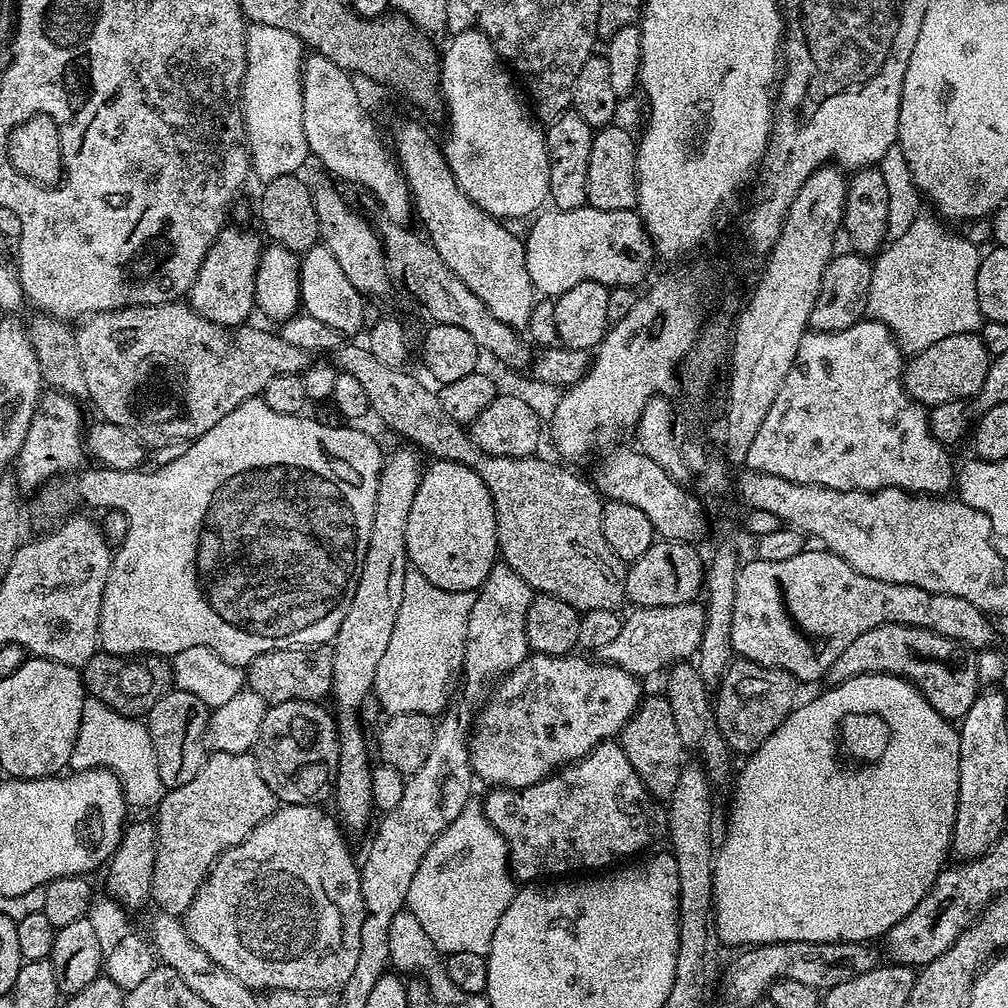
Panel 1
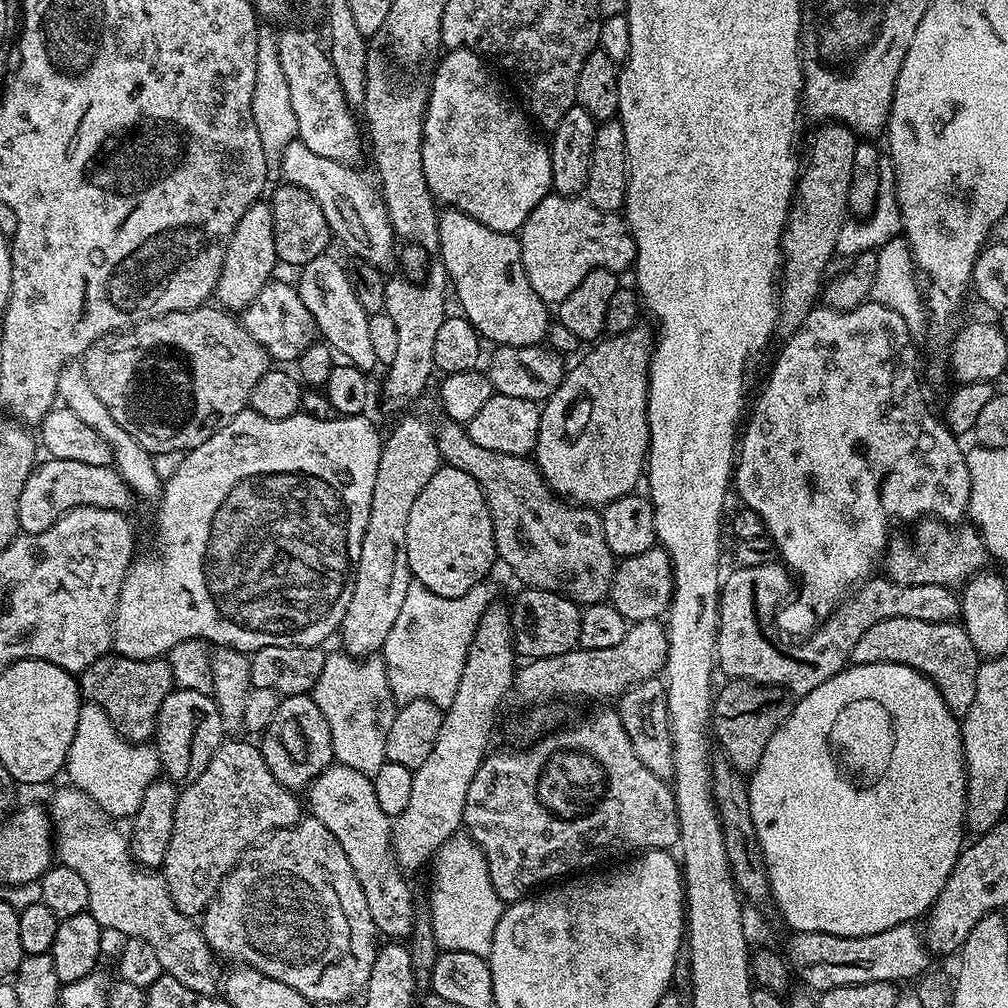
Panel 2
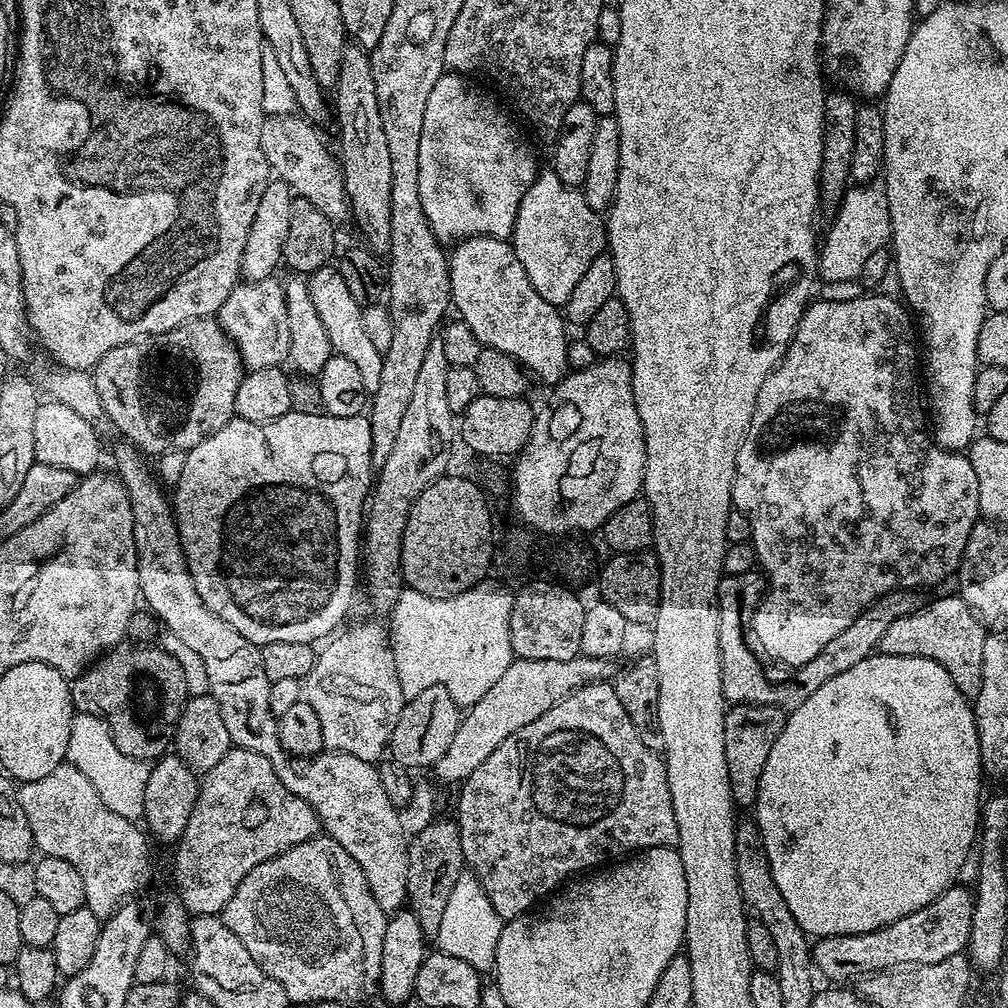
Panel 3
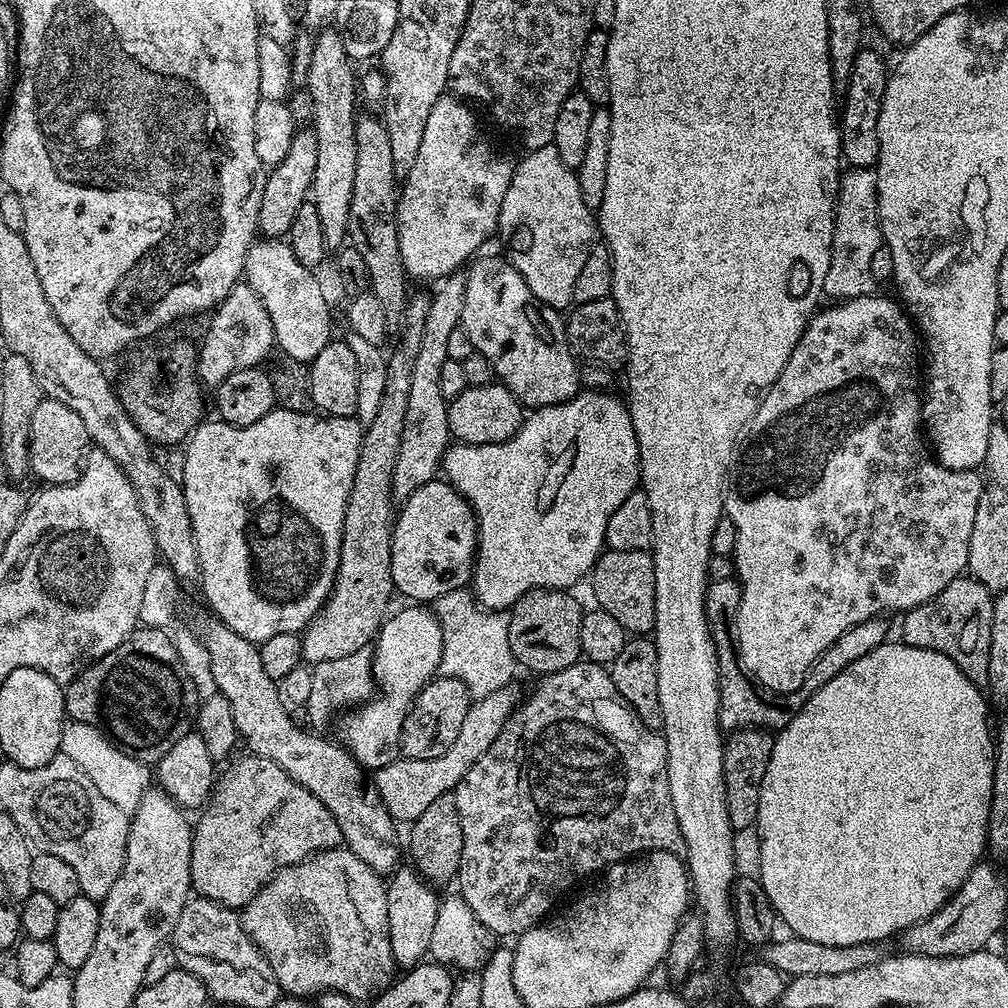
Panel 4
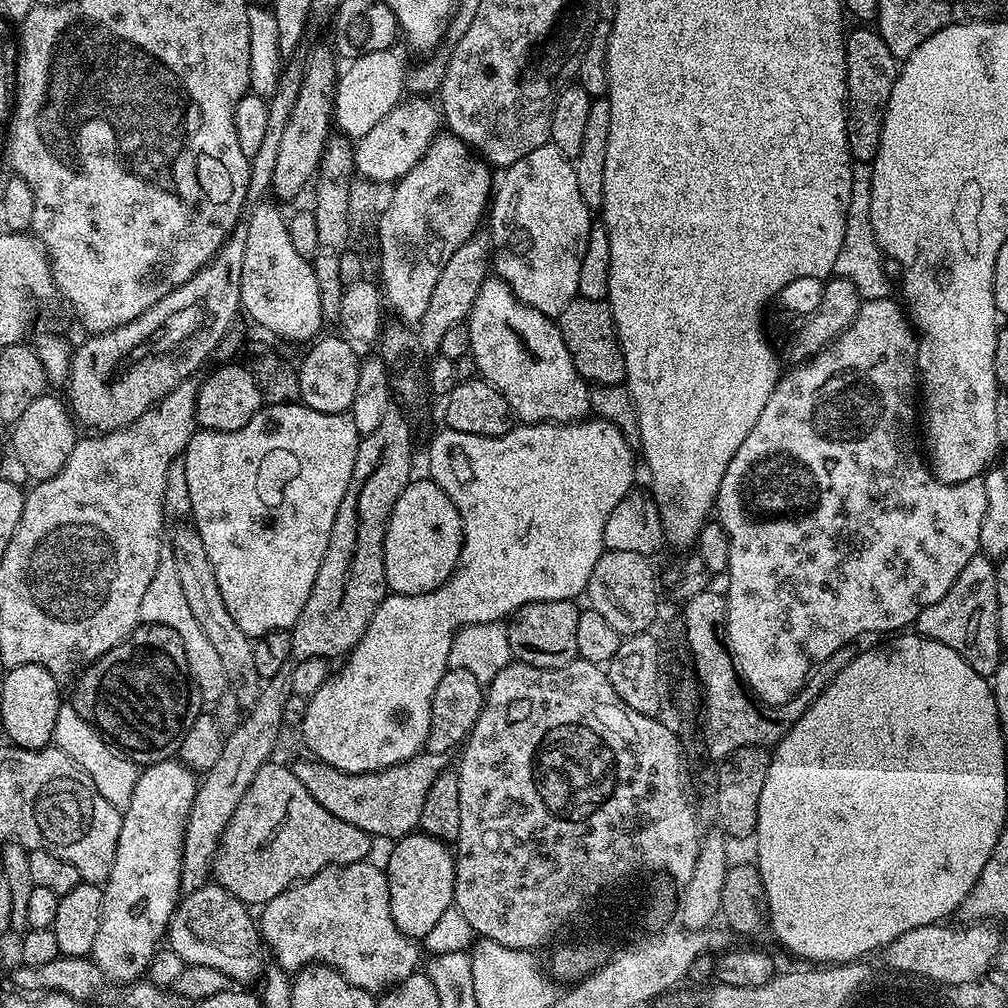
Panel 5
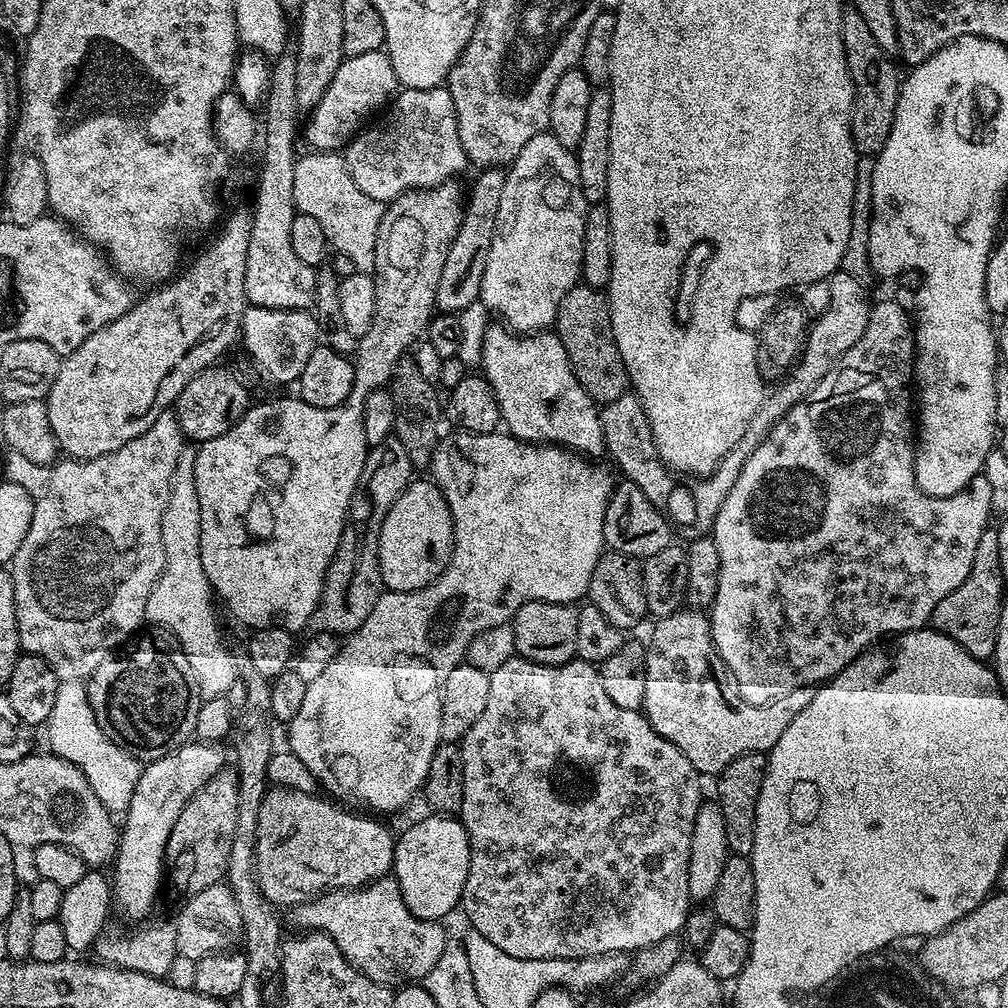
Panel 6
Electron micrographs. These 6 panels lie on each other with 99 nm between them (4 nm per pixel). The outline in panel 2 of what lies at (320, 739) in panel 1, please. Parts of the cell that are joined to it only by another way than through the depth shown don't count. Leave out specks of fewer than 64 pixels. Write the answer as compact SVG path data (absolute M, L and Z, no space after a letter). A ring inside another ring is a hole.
M308 694L283 697L270 726L263 729L260 738L258 747L270 772L278 782L296 792L308 787L334 760L328 722Z

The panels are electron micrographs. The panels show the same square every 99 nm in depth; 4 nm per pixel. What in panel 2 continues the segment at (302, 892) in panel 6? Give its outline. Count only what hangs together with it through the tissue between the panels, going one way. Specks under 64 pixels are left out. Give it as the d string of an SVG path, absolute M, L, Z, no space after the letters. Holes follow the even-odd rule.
M225 739L214 758L210 758L210 766L206 766L206 770L202 770L202 774L198 774L192 784L183 785L176 798L170 847L166 850L162 865L162 875L176 909L187 916L199 917L216 896L220 883L228 877L228 871L253 844L263 840L269 832L289 828L302 819L302 804L296 798L298 796L295 791L274 778L255 743L252 745L244 740Z

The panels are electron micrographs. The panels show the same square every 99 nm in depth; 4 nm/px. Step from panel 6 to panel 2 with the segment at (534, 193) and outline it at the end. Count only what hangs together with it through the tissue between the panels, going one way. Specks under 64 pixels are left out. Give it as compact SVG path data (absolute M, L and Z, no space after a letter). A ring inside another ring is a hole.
M550 194L534 206L534 210L526 218L518 233L522 250L522 266L526 270L526 278L530 278L530 286L534 286L534 294L549 306L558 306L590 274L595 268L605 268L617 274L631 269L636 263L636 243L628 232L627 223L620 214L609 214L598 210L586 198L575 196L557 196Z

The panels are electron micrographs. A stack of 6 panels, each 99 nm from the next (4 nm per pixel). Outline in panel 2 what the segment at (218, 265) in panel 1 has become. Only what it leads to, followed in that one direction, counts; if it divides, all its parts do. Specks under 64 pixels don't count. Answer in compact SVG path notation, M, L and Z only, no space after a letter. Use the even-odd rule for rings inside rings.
M268 202L252 204L246 214L242 214L242 222L234 230L230 238L230 246L226 250L224 269L216 283L214 293L219 307L225 310L242 310L262 294L262 290L273 279L272 271L278 268L276 251L274 250L274 218L272 206Z

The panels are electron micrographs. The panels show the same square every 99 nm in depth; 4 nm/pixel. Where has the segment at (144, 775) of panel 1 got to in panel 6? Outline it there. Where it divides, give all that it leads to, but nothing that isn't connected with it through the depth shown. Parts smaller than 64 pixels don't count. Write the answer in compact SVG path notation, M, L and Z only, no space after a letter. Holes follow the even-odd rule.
M65 680L60 683L54 698L54 710L50 710L46 731L48 731L49 742L56 747L53 748L55 755L60 756L66 762L70 762L82 772L86 782L90 782L94 794L98 794L98 798L108 807L109 812L113 814L127 812L130 806L130 798L134 798L134 786L138 786L138 778L142 771L141 761L134 759L125 748L120 748L114 742L110 742L110 738L106 738L102 726L98 726L98 718L94 718L88 689L81 681Z

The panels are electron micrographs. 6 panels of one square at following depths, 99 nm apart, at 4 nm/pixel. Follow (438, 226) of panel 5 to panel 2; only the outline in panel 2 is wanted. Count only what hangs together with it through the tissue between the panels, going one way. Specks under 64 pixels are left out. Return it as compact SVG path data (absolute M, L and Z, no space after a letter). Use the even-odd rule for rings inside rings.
M454 48L441 55L432 74L428 108L424 112L422 170L429 190L441 205L465 212L470 218L482 222L482 226L490 226L490 230L516 234L534 206L552 192L550 148L528 129L529 117L504 97L499 82L492 77L488 67L489 61L471 48Z

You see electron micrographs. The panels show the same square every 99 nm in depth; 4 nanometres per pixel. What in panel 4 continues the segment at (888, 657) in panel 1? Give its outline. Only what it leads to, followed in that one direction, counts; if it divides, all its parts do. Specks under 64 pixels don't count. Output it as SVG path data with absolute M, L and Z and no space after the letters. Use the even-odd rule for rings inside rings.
M962 574L930 602L903 613L899 639L910 646L946 654L970 682L978 686L988 683L990 674L990 626L992 625L993 593L970 574Z

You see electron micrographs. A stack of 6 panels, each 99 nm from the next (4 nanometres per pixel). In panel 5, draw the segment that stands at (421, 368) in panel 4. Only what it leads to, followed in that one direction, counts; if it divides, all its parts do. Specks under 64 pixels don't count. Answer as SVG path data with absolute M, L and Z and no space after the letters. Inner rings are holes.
M477 230L442 266L442 275L434 285L434 294L430 294L430 303L426 305L426 314L418 321L418 331L422 350L425 354L439 353L442 338L450 326L458 326L467 321L470 310L474 306L474 298L478 298L478 290L482 282L490 275L490 236L487 231Z

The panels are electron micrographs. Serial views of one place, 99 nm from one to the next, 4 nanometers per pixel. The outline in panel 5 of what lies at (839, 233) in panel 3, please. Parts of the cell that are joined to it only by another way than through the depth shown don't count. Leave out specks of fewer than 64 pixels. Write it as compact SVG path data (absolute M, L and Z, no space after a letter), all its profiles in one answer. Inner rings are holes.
M868 162L852 165L852 185L850 186L850 206L846 218L846 238L842 238L842 250L838 250L835 275L854 282L861 301L887 300L893 295L893 281L883 273L883 259L880 244L870 222L870 190L872 189L872 166Z

